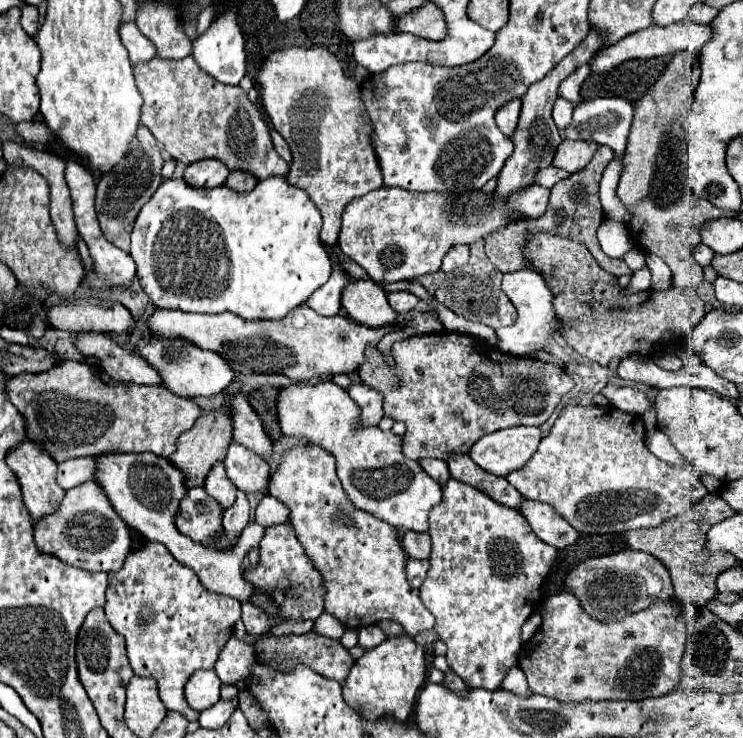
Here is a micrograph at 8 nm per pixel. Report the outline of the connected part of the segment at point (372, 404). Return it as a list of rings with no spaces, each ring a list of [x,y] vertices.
[[[354,383],[348,389],[348,393],[362,409],[362,425],[378,425],[380,419],[384,417],[384,411],[382,411],[384,397],[380,397],[376,389],[362,383]]]

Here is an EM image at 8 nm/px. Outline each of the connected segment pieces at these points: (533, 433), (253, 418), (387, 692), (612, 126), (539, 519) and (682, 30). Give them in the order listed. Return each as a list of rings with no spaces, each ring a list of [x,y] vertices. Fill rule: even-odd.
[[[510,427],[484,435],[470,449],[472,461],[492,475],[506,477],[512,469],[520,469],[536,453],[542,439],[540,427]]]
[[[240,393],[232,397],[230,409],[234,419],[234,441],[240,441],[240,445],[244,445],[246,449],[252,449],[254,453],[260,453],[260,457],[270,461],[274,453],[272,439],[264,433],[260,417],[248,403],[248,395]]]
[[[390,637],[374,649],[368,649],[358,661],[354,661],[348,681],[344,685],[344,699],[366,721],[392,717],[396,721],[408,721],[414,711],[418,689],[426,679],[424,649],[414,643],[412,637]]]
[[[596,97],[590,101],[580,103],[574,109],[574,121],[572,125],[564,131],[566,139],[584,139],[584,141],[596,141],[602,145],[608,145],[614,149],[614,155],[618,157],[620,153],[624,153],[626,141],[628,141],[628,133],[630,133],[630,125],[632,125],[632,117],[634,117],[636,109],[632,101],[624,101],[622,97]]]
[[[522,497],[518,513],[530,523],[532,531],[536,531],[536,535],[544,543],[548,543],[556,549],[566,549],[566,547],[574,545],[576,539],[580,537],[580,533],[576,529],[572,529],[572,525],[568,525],[568,521],[564,521],[564,517],[558,517],[558,513],[552,507],[548,507],[546,503]]]
[[[684,19],[680,23],[672,23],[668,27],[648,27],[644,31],[636,31],[620,39],[616,45],[604,47],[592,57],[590,61],[590,75],[592,73],[606,73],[608,69],[614,69],[616,65],[628,61],[628,59],[650,59],[650,57],[662,57],[662,55],[674,55],[682,49],[688,51],[700,51],[700,47],[710,39],[710,27],[708,25],[696,25],[690,19]]]

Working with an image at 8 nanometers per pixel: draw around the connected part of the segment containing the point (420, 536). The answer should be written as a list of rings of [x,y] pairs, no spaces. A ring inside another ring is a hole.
[[[406,531],[402,539],[402,547],[410,559],[428,559],[430,557],[430,535],[428,533],[416,533],[416,531]]]

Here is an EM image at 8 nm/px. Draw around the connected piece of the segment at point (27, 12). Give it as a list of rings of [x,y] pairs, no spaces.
[[[32,5],[22,7],[22,27],[28,35],[34,35],[38,29],[38,9]]]

